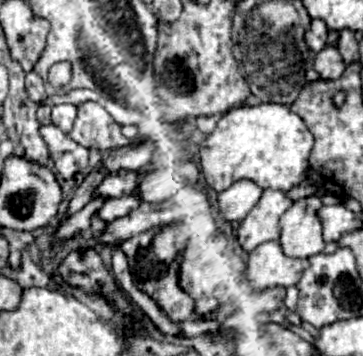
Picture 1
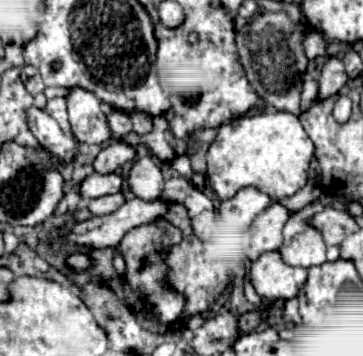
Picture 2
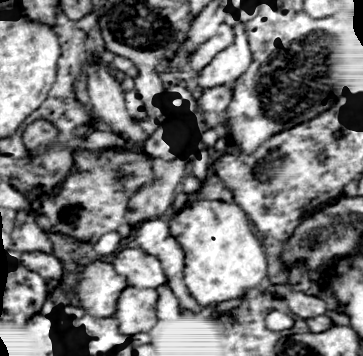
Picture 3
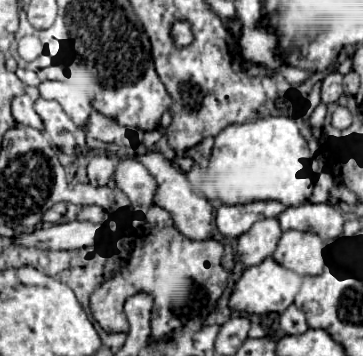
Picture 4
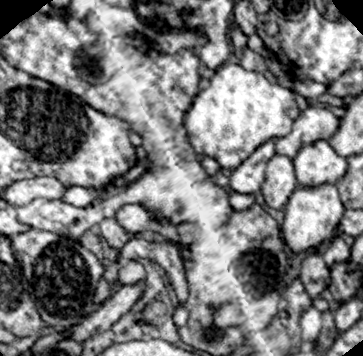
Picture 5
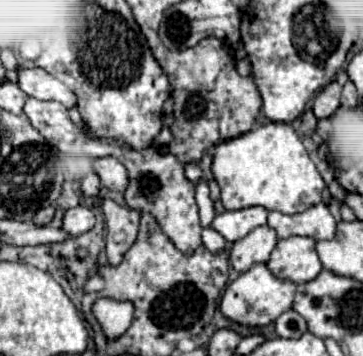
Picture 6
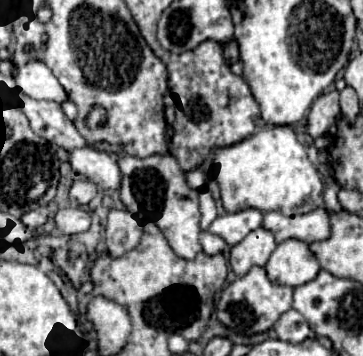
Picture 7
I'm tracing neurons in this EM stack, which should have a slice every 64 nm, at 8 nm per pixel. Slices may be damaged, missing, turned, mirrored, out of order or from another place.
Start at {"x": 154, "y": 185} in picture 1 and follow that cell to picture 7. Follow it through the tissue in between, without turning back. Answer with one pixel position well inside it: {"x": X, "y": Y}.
{"x": 99, "y": 167}

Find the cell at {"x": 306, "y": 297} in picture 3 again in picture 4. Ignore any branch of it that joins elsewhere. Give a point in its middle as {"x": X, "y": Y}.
{"x": 333, "y": 86}

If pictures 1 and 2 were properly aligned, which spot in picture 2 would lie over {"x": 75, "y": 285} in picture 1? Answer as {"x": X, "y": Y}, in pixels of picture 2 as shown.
{"x": 71, "y": 278}

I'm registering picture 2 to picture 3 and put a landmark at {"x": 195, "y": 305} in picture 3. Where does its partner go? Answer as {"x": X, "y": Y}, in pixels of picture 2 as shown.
{"x": 309, "y": 191}

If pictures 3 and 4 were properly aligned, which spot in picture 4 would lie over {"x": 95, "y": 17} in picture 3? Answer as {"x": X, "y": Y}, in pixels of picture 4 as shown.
{"x": 6, "y": 229}

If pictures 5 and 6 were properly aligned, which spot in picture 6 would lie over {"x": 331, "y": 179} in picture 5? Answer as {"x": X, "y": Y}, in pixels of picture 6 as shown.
{"x": 299, "y": 275}

